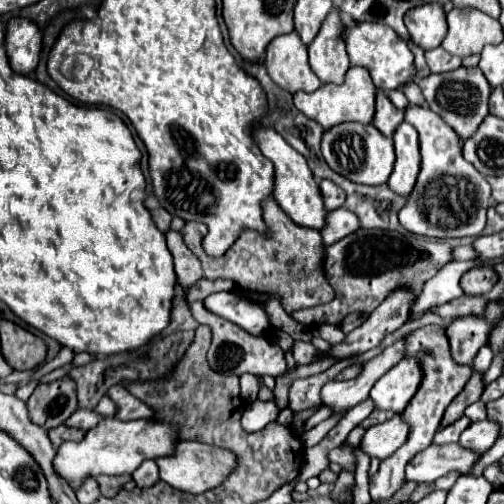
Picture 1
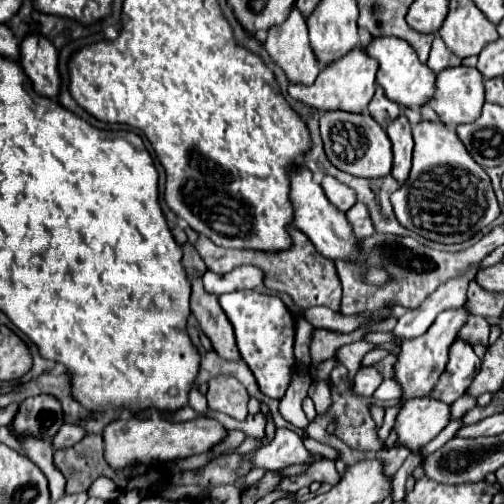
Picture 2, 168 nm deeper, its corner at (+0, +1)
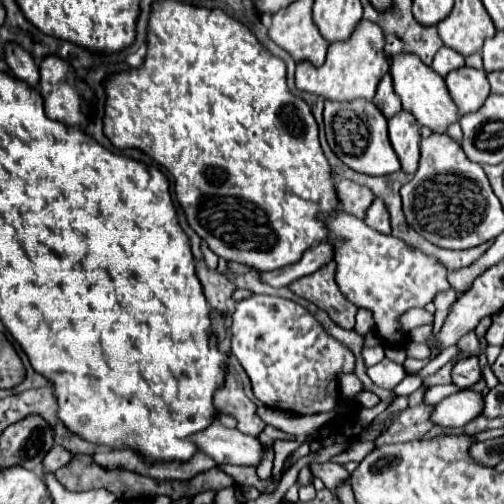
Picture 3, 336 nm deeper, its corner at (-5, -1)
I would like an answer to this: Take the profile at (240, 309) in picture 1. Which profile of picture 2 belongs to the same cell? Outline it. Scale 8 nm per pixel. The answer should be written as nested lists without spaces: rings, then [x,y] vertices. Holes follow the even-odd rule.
[[[233,291],[219,297],[219,303],[235,329],[235,341],[241,359],[249,365],[259,385],[259,391],[271,399],[281,399],[297,371],[297,359],[293,355],[295,319],[285,303],[277,297],[263,295],[259,291]]]

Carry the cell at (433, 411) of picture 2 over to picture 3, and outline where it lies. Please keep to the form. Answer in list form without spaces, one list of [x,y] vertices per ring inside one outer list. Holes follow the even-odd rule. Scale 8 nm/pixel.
[[[458,391],[450,397],[444,397],[438,405],[434,405],[430,421],[438,427],[462,427],[474,417],[478,417],[482,413],[482,407],[484,401],[478,391]]]

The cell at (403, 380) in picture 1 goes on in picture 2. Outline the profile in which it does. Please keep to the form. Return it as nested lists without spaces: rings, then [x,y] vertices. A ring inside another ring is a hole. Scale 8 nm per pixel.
[[[457,307],[457,309],[445,309],[443,313],[437,315],[437,321],[429,327],[429,331],[417,339],[407,339],[401,345],[401,355],[395,365],[395,379],[403,387],[403,397],[413,399],[413,397],[423,397],[427,395],[433,385],[437,383],[439,375],[443,373],[447,365],[447,353],[451,343],[457,339],[459,329],[467,323],[469,309],[467,307]]]

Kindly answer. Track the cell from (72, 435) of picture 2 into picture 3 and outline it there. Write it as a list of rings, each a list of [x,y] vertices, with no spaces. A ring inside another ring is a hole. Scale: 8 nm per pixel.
[[[56,445],[48,451],[48,455],[44,457],[44,471],[56,471],[60,467],[64,467],[68,461],[72,459],[72,453],[66,451],[66,447]]]

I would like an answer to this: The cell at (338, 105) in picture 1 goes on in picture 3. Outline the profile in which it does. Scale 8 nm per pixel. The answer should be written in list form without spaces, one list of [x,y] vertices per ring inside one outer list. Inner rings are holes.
[[[360,21],[354,35],[346,43],[332,43],[322,67],[310,67],[310,63],[296,65],[296,87],[304,93],[320,95],[328,101],[372,101],[380,79],[388,73],[388,59],[384,55],[384,35],[376,23]]]

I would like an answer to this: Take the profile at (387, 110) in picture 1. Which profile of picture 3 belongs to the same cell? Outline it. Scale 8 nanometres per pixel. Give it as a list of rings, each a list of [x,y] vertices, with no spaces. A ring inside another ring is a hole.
[[[390,75],[382,77],[382,81],[378,85],[378,91],[376,91],[376,97],[374,97],[372,103],[382,111],[382,115],[386,119],[392,119],[402,109],[400,103],[398,103],[398,97],[392,91],[392,79],[390,79]]]

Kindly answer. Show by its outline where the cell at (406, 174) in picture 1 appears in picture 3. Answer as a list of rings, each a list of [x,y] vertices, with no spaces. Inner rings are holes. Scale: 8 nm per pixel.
[[[400,111],[388,121],[388,133],[392,147],[402,163],[404,173],[414,173],[418,169],[420,157],[420,127],[408,111]]]

